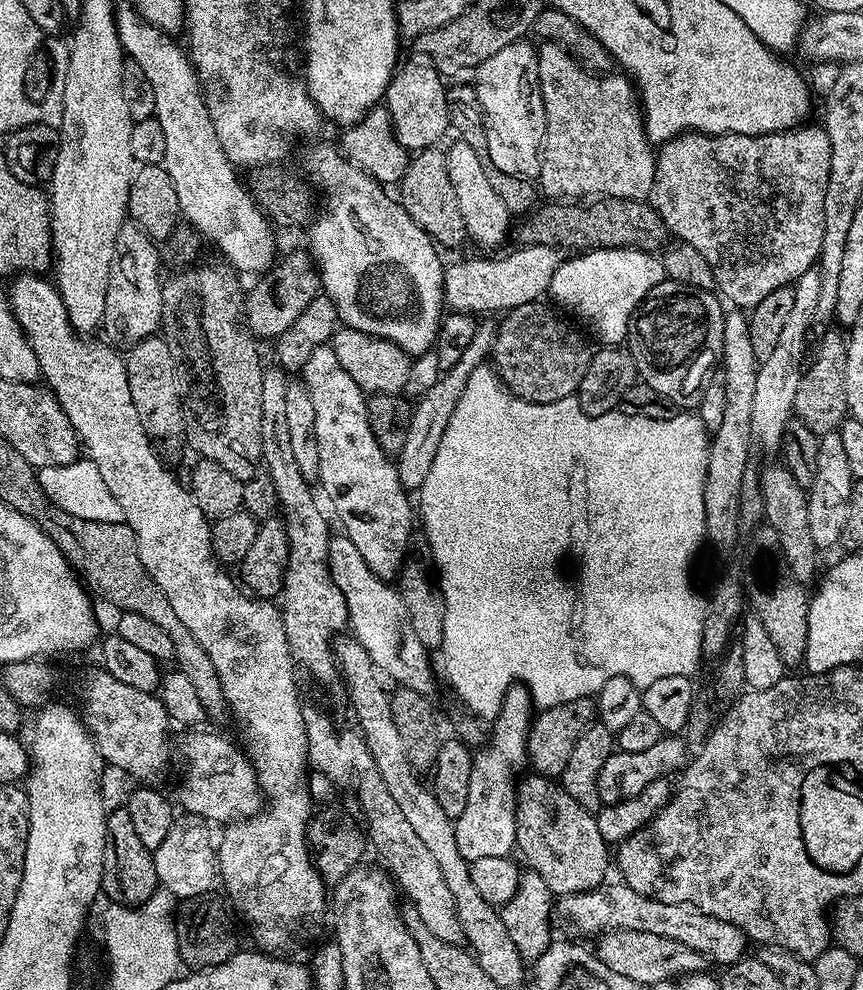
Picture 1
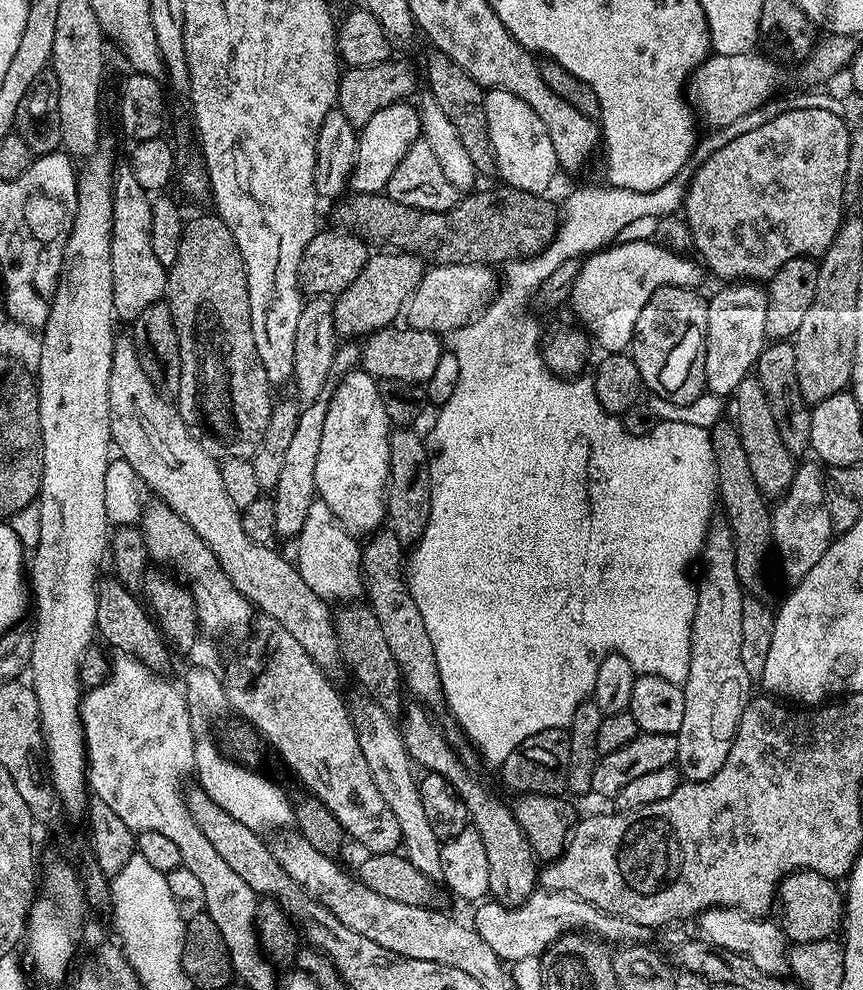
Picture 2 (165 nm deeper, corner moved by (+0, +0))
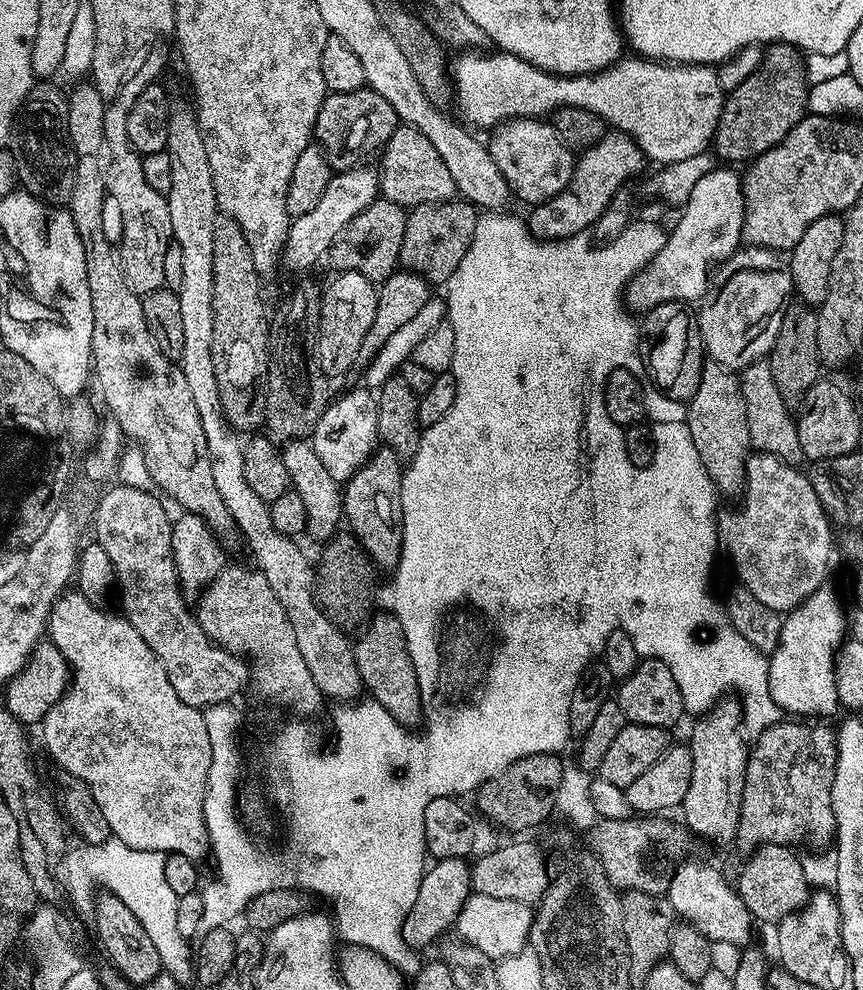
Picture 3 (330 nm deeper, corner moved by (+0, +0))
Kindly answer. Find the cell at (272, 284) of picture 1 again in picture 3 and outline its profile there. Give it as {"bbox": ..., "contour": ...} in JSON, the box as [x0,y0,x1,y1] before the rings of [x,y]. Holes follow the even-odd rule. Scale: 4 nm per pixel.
{"bbox":[326,197,406,283],"contour":[[[379,197],[366,210],[356,214],[344,227],[342,234],[338,234],[338,238],[326,253],[327,259],[332,259],[337,273],[358,271],[372,283],[382,283],[395,272],[399,263],[406,218],[405,209],[384,197]]]}

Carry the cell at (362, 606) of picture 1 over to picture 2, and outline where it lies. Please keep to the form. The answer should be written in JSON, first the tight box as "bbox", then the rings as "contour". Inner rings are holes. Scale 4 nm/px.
{"bbox":[294,499,362,602],"contour":[[[317,499],[306,514],[306,522],[302,522],[302,530],[294,538],[296,569],[302,574],[306,586],[314,590],[324,600],[329,602],[352,602],[362,592],[362,573],[360,571],[361,545],[356,544],[357,537],[347,532],[343,524],[330,510],[330,506],[322,499]]]}

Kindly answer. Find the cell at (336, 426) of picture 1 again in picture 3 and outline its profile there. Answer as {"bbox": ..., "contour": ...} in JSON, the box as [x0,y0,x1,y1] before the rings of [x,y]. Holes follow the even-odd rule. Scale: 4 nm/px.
{"bbox":[310,387,380,482],"contour":[[[359,387],[345,396],[338,397],[337,400],[335,397],[329,403],[322,418],[318,418],[310,437],[314,454],[318,454],[318,459],[322,461],[322,466],[326,466],[330,478],[338,482],[348,481],[376,451],[380,440],[376,397],[367,387]]]}

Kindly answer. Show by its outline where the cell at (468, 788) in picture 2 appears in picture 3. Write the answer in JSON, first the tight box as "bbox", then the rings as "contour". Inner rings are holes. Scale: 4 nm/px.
{"bbox":[351,610,422,726],"contour":[[[392,610],[379,612],[363,625],[359,633],[361,636],[351,645],[354,662],[357,664],[363,691],[371,699],[378,701],[399,724],[412,726],[415,725],[412,724],[415,720],[417,723],[421,719],[422,713],[418,678],[414,674],[410,650],[406,646],[404,624]]]}

